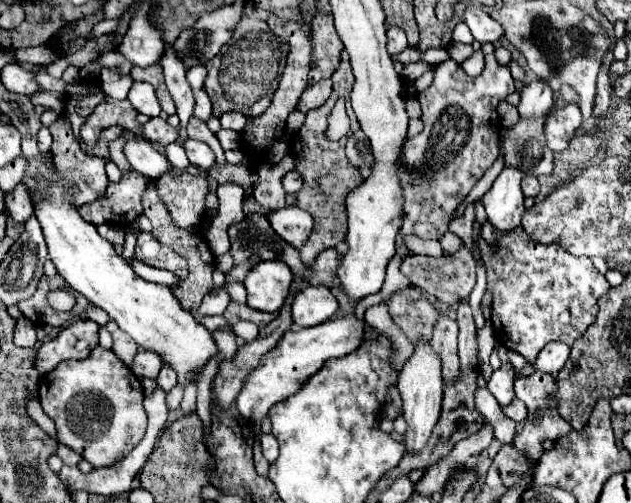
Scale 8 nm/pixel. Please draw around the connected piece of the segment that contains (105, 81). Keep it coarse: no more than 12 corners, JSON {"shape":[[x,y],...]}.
{"shape":[[116,70],[100,72],[102,90],[110,98],[127,98],[130,75]]}

